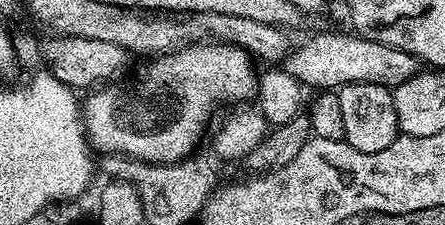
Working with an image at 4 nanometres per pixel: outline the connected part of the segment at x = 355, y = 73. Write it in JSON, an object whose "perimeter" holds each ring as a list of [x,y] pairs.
{"perimeter":[[[321,31],[313,35],[302,47],[297,47],[288,52],[283,60],[283,66],[287,73],[296,75],[299,82],[306,88],[313,89],[340,89],[346,83],[373,82],[387,88],[395,88],[403,85],[411,77],[415,77],[419,70],[419,61],[411,53],[403,53],[403,49],[395,49],[383,45],[374,39],[366,39],[363,35],[348,33],[344,35],[341,31]]]}

